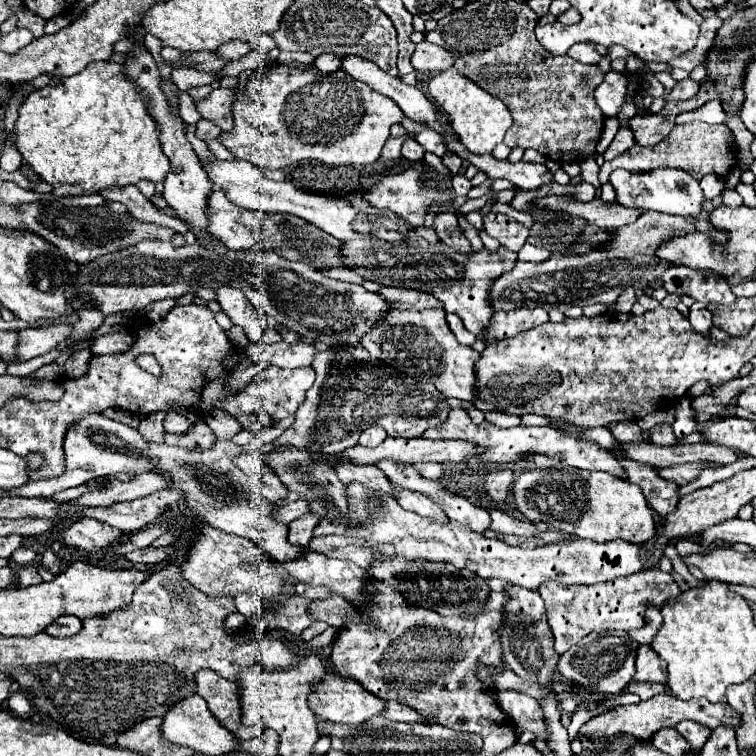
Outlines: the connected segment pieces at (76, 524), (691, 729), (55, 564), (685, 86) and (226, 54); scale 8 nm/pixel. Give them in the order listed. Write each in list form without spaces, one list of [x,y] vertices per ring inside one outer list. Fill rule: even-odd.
[[[79,518],[79,520],[73,520],[69,530],[65,530],[63,544],[67,548],[75,548],[81,552],[99,552],[109,548],[109,544],[117,540],[121,534],[123,532],[119,532],[113,526],[107,526],[105,522]]]
[[[679,722],[677,730],[689,742],[691,754],[699,754],[699,750],[703,748],[703,744],[707,742],[707,738],[711,734],[711,730],[707,726],[701,726],[697,722]]]
[[[49,548],[42,555],[41,564],[45,566],[48,570],[51,570],[53,574],[59,575],[63,572],[63,565],[61,560],[54,554],[54,552]]]
[[[685,78],[667,94],[667,100],[689,100],[697,94],[697,90],[699,90],[699,84],[691,78]]]
[[[231,40],[231,42],[227,42],[227,44],[223,44],[217,52],[219,52],[219,56],[223,56],[225,60],[239,60],[241,56],[245,56],[247,52],[249,52],[251,48],[249,48],[249,44],[247,42],[241,42],[241,40]]]

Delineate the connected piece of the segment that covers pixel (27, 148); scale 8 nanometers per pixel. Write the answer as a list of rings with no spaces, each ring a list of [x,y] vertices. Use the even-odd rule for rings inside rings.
[[[111,60],[93,62],[79,74],[57,80],[61,84],[49,84],[31,92],[19,108],[19,118],[15,122],[17,150],[23,154],[23,164],[31,164],[33,170],[55,188],[55,196],[93,194],[99,188],[137,184],[143,178],[153,182],[165,180],[169,162],[159,146],[159,130],[151,114],[147,114],[147,106],[143,106],[139,90],[127,82],[127,74],[123,74],[121,64]]]

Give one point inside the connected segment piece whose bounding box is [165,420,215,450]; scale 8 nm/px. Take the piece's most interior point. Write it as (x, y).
(200, 436)

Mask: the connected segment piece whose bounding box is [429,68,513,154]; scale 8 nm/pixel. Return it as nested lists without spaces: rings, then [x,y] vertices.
[[[455,68],[433,76],[429,80],[429,94],[449,114],[449,120],[455,132],[459,134],[463,146],[473,154],[491,154],[493,148],[503,142],[503,136],[509,126],[513,126],[513,118],[507,106],[501,100],[493,98],[489,92],[481,90],[467,76],[459,74]]]

